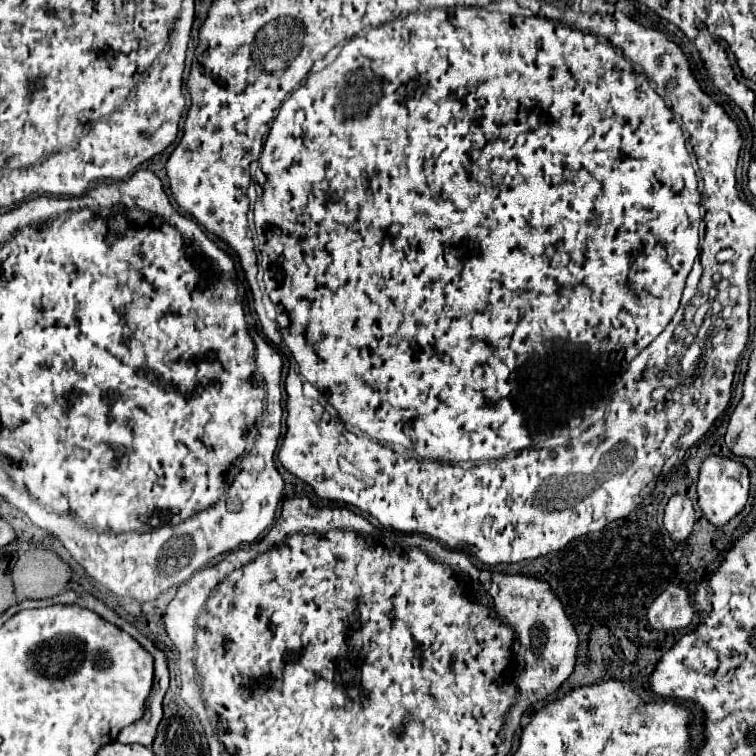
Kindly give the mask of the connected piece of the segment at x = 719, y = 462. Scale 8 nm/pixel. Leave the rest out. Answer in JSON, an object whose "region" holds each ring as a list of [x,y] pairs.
{"region":[[[709,455],[703,459],[701,469],[699,469],[699,481],[697,481],[697,497],[699,497],[699,507],[703,509],[705,517],[717,525],[723,527],[729,523],[731,517],[735,517],[739,511],[743,511],[747,497],[749,497],[749,471],[747,467],[731,457],[723,455]]]}

